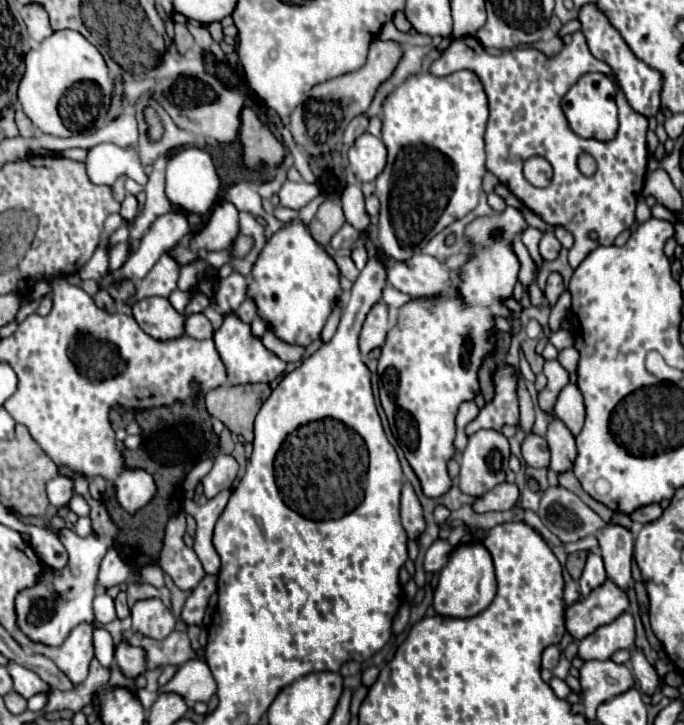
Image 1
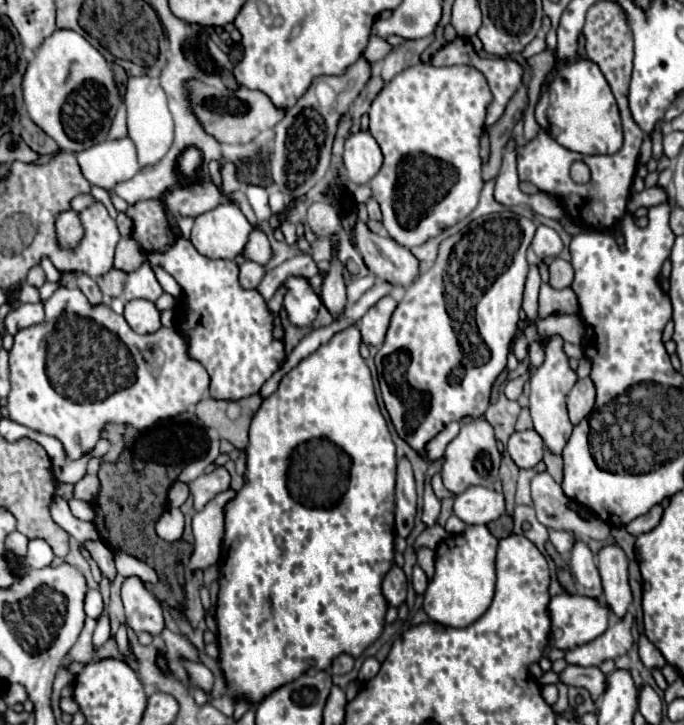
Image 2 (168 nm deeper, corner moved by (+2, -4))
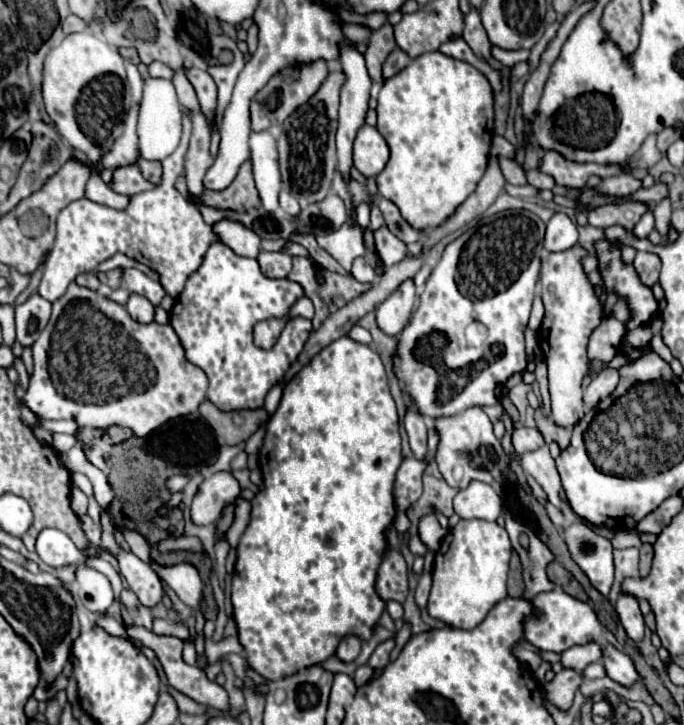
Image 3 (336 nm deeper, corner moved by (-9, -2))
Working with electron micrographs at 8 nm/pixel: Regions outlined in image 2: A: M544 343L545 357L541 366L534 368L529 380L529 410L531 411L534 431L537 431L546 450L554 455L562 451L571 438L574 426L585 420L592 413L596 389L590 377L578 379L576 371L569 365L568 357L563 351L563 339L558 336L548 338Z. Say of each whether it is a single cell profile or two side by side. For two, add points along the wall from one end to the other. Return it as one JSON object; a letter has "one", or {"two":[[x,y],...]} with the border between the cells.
{"A":{"two":[[578,379],[570,388],[565,398],[568,420],[573,426]]}}

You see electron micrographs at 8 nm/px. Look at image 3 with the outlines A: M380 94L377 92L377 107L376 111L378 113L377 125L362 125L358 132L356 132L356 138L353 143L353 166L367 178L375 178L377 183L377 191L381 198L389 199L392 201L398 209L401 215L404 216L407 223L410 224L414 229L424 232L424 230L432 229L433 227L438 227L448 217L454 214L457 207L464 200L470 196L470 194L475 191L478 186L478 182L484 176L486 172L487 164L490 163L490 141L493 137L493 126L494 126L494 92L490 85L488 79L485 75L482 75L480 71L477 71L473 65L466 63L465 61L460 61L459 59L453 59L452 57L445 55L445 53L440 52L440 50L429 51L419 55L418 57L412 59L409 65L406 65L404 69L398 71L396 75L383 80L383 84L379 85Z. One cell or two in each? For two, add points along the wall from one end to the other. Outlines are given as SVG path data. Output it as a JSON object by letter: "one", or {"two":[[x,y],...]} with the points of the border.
{"A":{"two":[[374,126],[385,141],[389,151],[388,160],[375,177]]}}

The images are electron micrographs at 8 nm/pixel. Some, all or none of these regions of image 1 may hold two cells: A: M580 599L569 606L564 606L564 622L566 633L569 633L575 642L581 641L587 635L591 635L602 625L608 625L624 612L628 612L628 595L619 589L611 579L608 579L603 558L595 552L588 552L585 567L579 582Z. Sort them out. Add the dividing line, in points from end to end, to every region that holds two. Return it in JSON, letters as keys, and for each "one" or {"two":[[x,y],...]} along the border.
{"A":{"two":[[607,579],[585,596],[580,596]]}}

